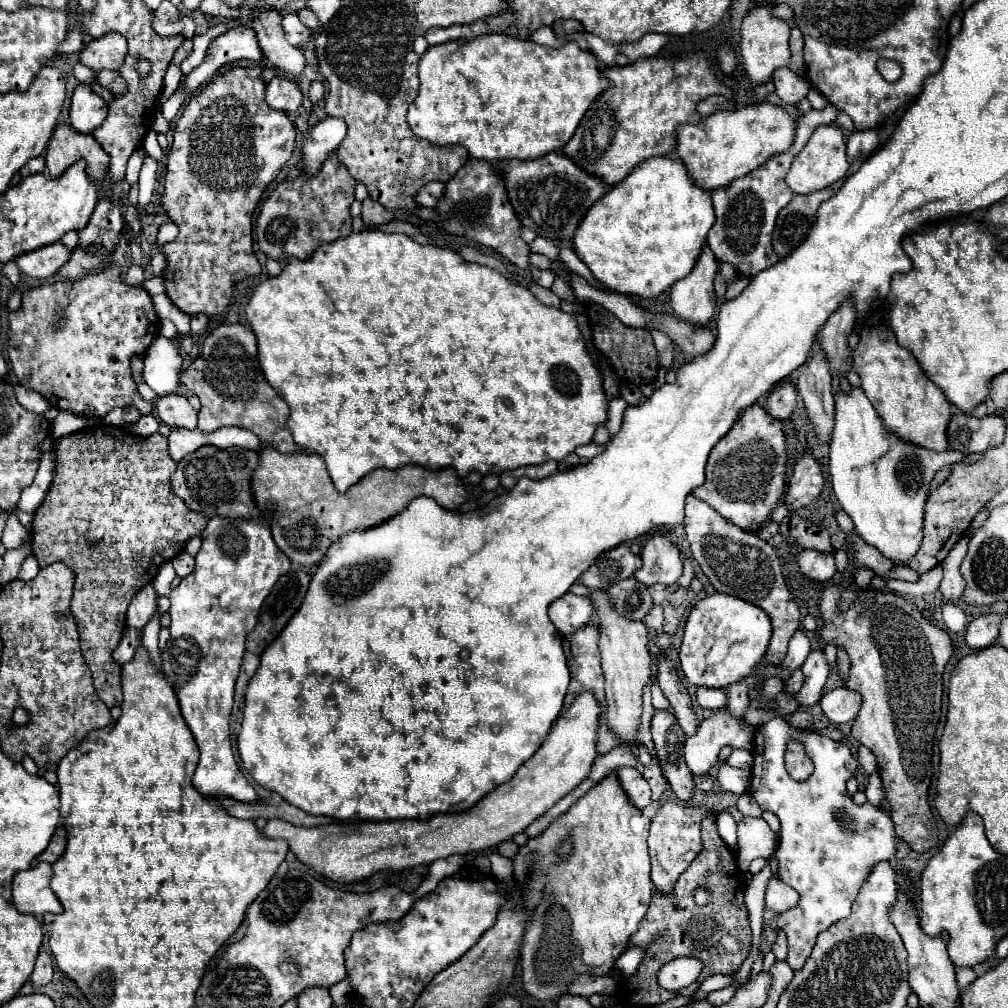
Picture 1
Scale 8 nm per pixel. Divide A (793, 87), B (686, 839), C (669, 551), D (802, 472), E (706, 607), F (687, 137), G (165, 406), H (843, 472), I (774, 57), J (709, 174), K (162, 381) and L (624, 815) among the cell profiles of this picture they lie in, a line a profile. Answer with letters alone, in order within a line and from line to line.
A
B
C
D
E
F J
G
H
I
K
L

